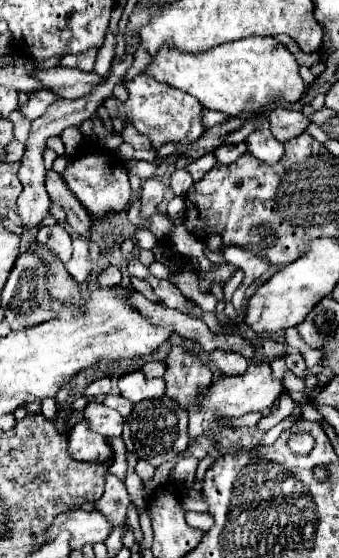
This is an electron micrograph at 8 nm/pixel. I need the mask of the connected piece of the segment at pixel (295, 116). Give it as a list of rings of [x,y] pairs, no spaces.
[[[276,108],[268,114],[270,122],[270,132],[278,142],[284,142],[292,136],[298,136],[298,132],[304,132],[308,128],[308,118],[298,112],[298,110],[288,110],[288,108]]]

